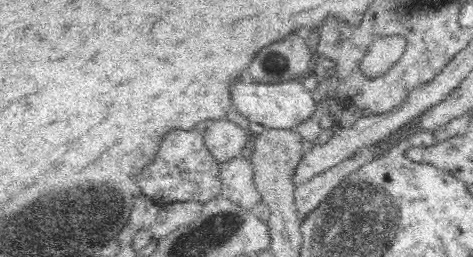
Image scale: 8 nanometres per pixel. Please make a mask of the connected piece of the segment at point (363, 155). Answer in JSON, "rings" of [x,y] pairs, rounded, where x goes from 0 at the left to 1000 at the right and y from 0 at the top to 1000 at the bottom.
{"rings":[[[825,525],[818,541],[797,553],[797,560],[759,576],[746,607],[626,728],[622,782],[626,786],[632,856],[641,856],[653,825],[662,825],[696,763],[698,747],[704,747],[704,735],[729,700],[732,685],[748,677],[763,642],[812,603],[844,549],[848,545],[833,545]]]}

